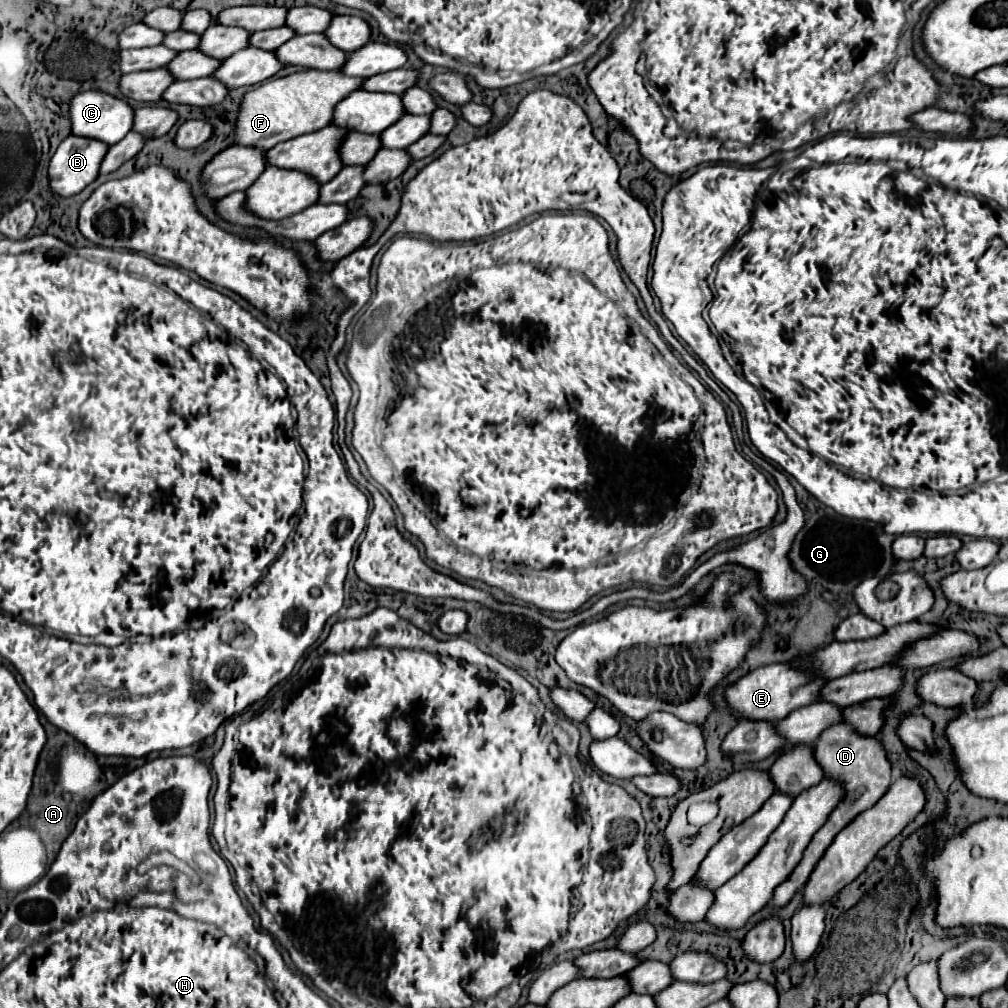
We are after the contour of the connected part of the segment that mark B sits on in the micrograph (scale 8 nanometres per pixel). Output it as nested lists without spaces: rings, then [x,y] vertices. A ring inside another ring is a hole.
[[[66,137],[48,163],[50,191],[60,197],[80,193],[98,177],[100,163],[106,155],[106,143],[84,137]]]

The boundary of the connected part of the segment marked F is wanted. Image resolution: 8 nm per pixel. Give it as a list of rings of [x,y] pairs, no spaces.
[[[304,69],[286,77],[270,79],[260,87],[244,93],[240,111],[234,125],[232,145],[270,149],[282,141],[314,133],[326,127],[332,119],[332,111],[338,101],[342,101],[350,91],[360,89],[364,79],[346,77],[338,71],[316,71]]]

